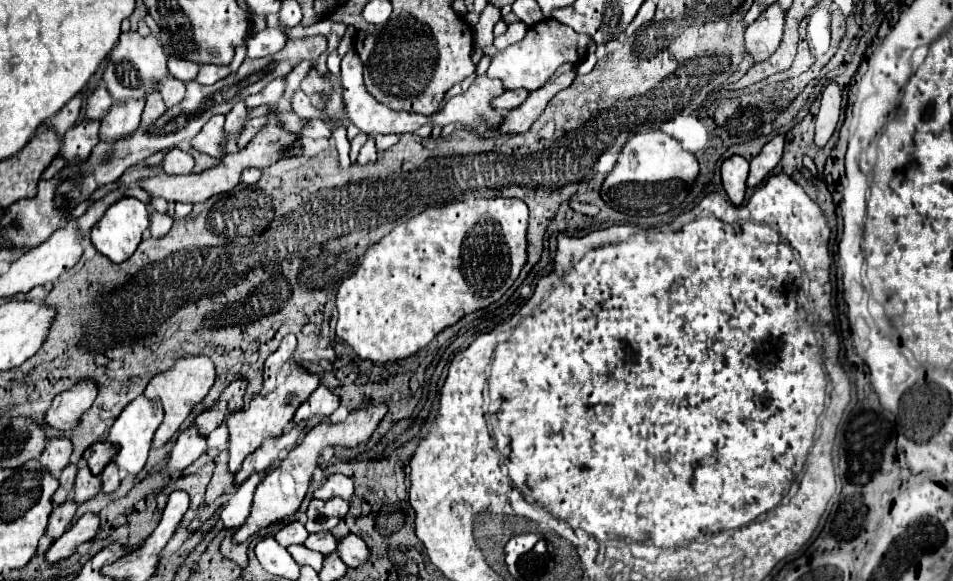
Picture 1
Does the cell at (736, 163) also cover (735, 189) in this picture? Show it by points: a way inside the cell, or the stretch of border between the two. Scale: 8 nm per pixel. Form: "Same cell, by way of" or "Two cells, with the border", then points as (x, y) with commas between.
Same cell, by way of (735, 176)

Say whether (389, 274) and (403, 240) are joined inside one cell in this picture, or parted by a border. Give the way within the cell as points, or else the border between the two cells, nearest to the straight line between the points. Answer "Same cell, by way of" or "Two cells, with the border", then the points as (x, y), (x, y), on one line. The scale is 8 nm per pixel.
Same cell, by way of (385, 271)

